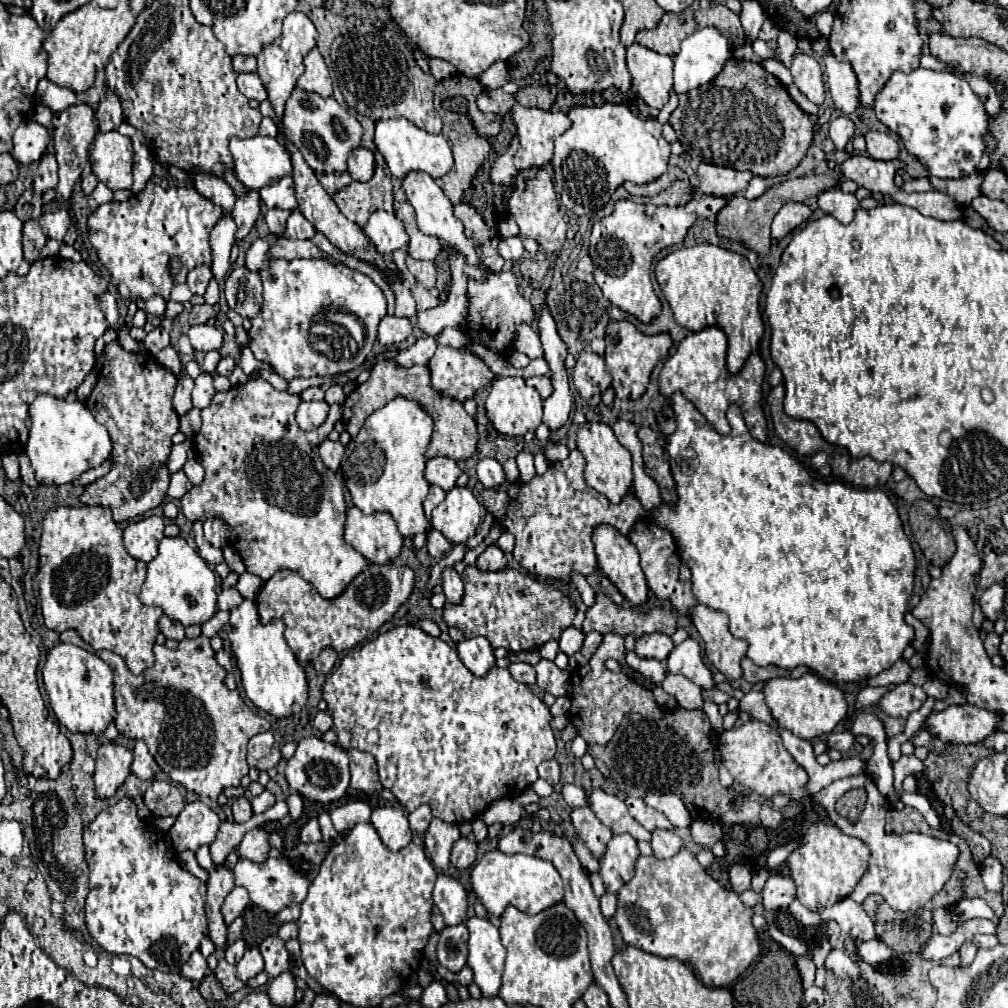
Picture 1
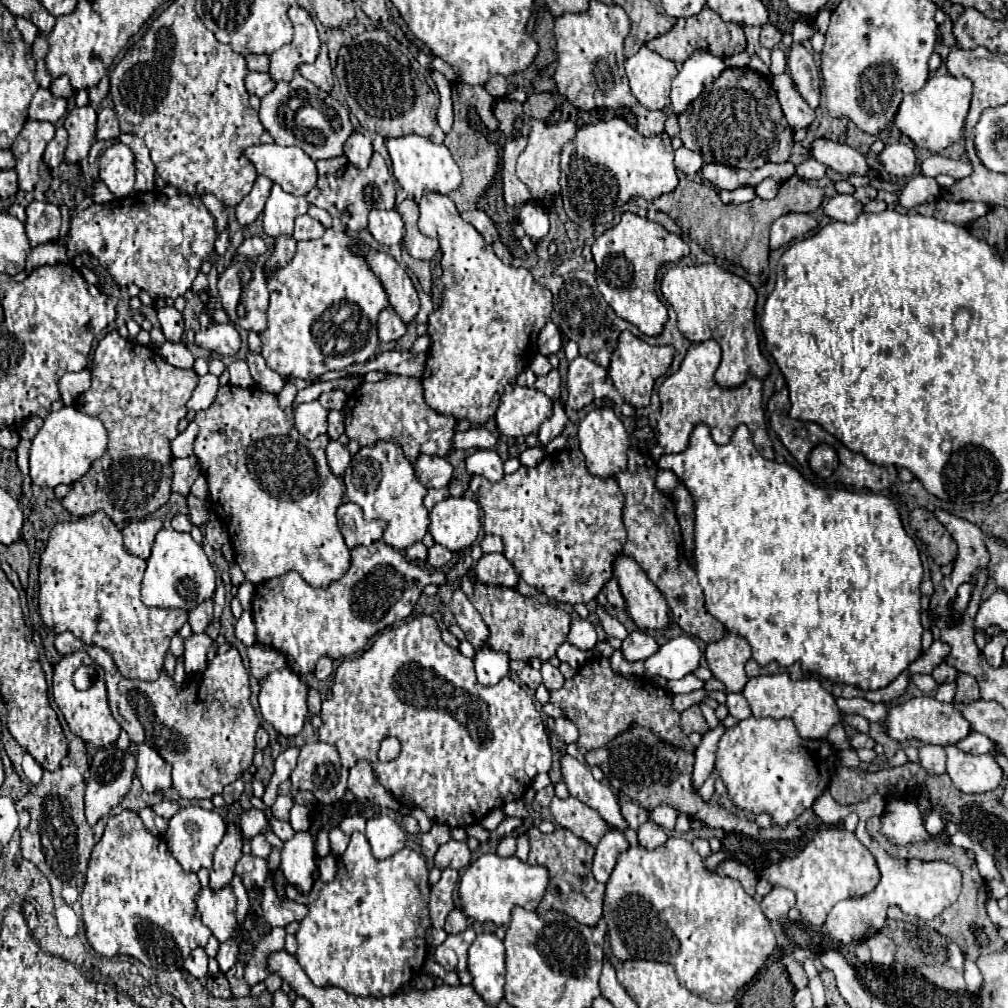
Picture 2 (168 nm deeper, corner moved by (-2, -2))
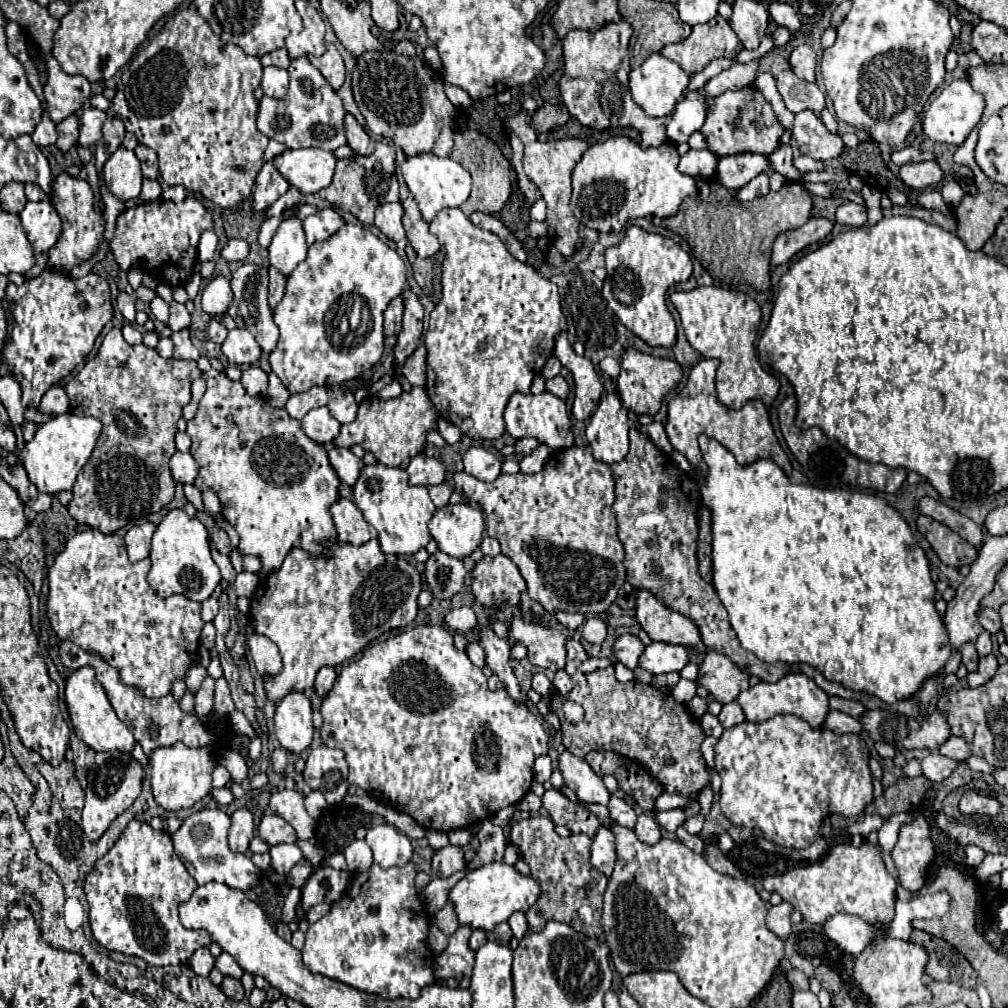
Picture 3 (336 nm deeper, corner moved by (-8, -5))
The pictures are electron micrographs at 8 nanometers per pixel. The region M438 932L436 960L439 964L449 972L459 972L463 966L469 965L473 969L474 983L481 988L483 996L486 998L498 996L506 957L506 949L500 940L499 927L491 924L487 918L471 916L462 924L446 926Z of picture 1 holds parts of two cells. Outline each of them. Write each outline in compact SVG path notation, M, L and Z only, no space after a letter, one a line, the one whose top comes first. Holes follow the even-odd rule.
M471 916L464 923L468 929L467 965L473 969L474 983L481 988L484 997L498 996L506 957L499 927L479 916Z
M465 923L446 926L438 932L436 960L449 972L459 972L467 965L469 955L468 929Z

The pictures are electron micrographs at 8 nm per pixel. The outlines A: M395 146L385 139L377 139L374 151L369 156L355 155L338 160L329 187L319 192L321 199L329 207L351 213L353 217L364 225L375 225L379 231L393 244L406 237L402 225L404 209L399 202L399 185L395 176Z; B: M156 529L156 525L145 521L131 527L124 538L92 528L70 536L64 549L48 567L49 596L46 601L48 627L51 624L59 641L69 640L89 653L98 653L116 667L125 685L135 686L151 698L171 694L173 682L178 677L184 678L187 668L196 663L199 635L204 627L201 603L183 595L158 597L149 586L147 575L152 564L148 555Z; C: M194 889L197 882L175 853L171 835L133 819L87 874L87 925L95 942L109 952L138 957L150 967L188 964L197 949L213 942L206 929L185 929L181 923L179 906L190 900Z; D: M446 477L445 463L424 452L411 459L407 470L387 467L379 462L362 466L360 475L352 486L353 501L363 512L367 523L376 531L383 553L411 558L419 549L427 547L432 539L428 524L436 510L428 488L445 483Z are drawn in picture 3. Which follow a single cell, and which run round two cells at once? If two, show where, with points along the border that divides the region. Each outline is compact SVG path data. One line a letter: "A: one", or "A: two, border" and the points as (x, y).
A: two, border (398, 202), (381, 204), (373, 213), (374, 223)
B: two, border (124, 538), (127, 557), (132, 562), (139, 559), (147, 559)
C: one
D: two, border (406, 470), (408, 481), (411, 484), (421, 484), (428, 487)

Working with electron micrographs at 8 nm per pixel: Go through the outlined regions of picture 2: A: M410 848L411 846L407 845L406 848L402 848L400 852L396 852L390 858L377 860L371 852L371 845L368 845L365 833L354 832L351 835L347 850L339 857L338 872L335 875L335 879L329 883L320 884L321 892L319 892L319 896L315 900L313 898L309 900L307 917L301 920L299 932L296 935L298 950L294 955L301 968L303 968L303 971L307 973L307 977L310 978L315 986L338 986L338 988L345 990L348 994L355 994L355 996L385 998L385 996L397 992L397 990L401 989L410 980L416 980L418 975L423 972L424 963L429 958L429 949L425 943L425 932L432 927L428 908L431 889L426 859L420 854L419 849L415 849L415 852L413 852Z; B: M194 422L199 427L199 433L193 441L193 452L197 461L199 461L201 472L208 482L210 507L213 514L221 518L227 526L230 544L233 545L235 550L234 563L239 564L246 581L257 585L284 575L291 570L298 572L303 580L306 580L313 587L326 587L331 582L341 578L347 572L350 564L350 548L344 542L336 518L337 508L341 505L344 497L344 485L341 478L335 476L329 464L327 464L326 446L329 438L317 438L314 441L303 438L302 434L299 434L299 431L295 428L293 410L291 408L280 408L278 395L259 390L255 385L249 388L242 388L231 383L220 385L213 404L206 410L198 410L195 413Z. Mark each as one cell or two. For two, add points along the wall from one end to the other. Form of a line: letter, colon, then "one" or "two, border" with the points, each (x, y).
A: one
B: one

